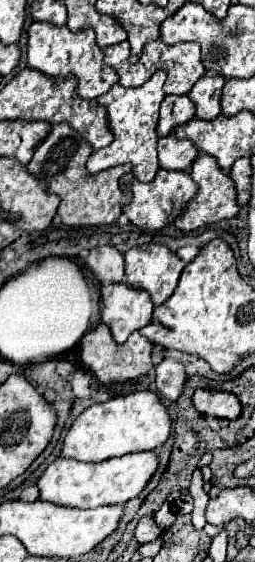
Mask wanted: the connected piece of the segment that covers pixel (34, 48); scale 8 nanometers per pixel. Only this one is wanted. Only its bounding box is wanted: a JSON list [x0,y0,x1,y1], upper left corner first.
[27,22,119,100]

